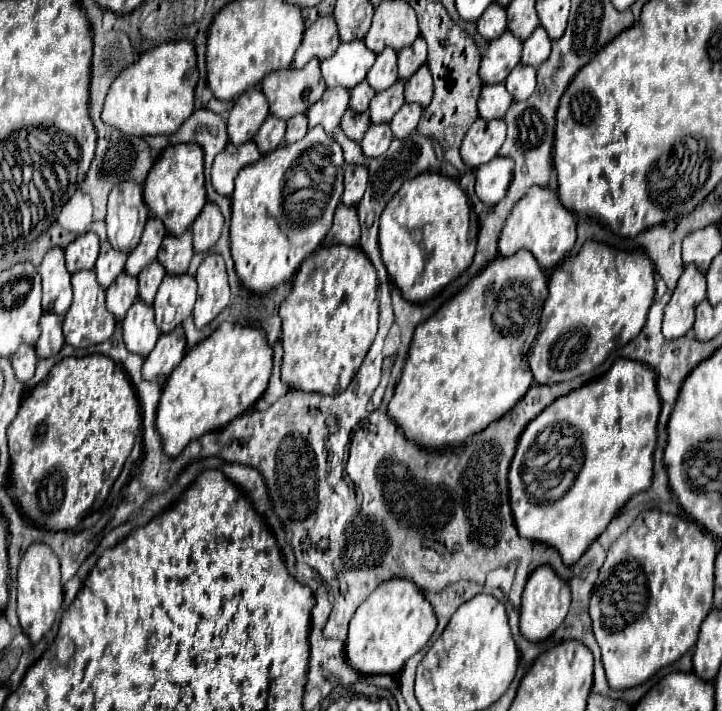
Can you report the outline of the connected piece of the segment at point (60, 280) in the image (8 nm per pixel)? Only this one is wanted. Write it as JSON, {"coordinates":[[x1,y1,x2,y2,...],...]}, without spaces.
{"coordinates":[[53,247,53,251,47,251,37,271,43,279,43,311,55,311,57,315,65,315,71,305,73,293,63,249]]}

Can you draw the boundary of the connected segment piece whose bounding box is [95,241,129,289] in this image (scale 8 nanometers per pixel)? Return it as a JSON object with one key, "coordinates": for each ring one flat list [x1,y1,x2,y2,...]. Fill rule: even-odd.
{"coordinates":[[107,241,101,243,99,259,95,263,95,273,97,273,97,281,103,289,107,289,119,277,119,273,123,273,127,257,129,257,127,251,115,251]]}

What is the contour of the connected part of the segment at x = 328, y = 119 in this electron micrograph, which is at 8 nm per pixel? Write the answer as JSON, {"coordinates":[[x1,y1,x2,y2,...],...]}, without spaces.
{"coordinates":[[341,87,327,89,323,93,323,97,317,103,313,103,313,107,309,107,309,111,307,111,309,127,321,125,325,129,325,133,331,135,331,131,339,125,347,107,349,107,347,89,341,89]]}

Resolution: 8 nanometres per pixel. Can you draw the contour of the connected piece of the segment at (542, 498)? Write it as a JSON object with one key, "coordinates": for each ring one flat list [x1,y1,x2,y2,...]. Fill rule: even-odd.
{"coordinates":[[619,359,601,379,591,381,563,397,559,397,557,401,553,401,545,411,541,411,541,415,537,415,537,419,533,419,525,431,521,433,515,457,511,461,509,467,509,495,511,495,511,509,513,509,513,517,515,517,515,525,521,537,531,539,531,541,539,541,545,545,555,547,561,553,561,559,565,565,573,565,575,561,579,561,579,557,585,553,585,549,601,535,601,531,605,531,605,527,609,525,609,521,613,519,613,515,635,495,641,493,649,487,651,479,653,479,653,451,655,451,655,443,657,443,657,419,659,419,659,411,661,411,661,401,657,395,657,379,653,375,653,369,639,363,639,361,631,361,631,359],[545,449,553,449,553,461,547,467,535,467,535,457,541,455,541,451],[525,475,531,475,531,481,525,481]]}

